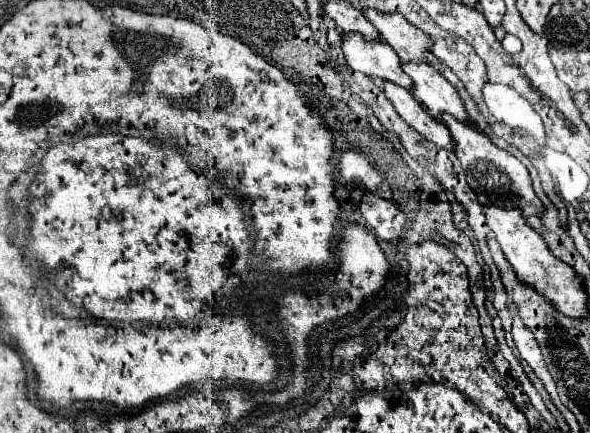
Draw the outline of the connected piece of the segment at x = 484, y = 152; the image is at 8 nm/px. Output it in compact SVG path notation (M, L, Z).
M444 114L442 120L454 138L456 156L462 162L462 168L468 172L468 178L466 178L468 186L474 192L482 194L488 200L486 204L494 204L494 206L500 206L504 210L518 208L518 210L522 210L524 218L542 214L544 206L532 188L528 168L518 158L514 158L510 152L492 144L492 140L486 134L474 130L470 124L464 124L464 122L452 118L450 114Z

